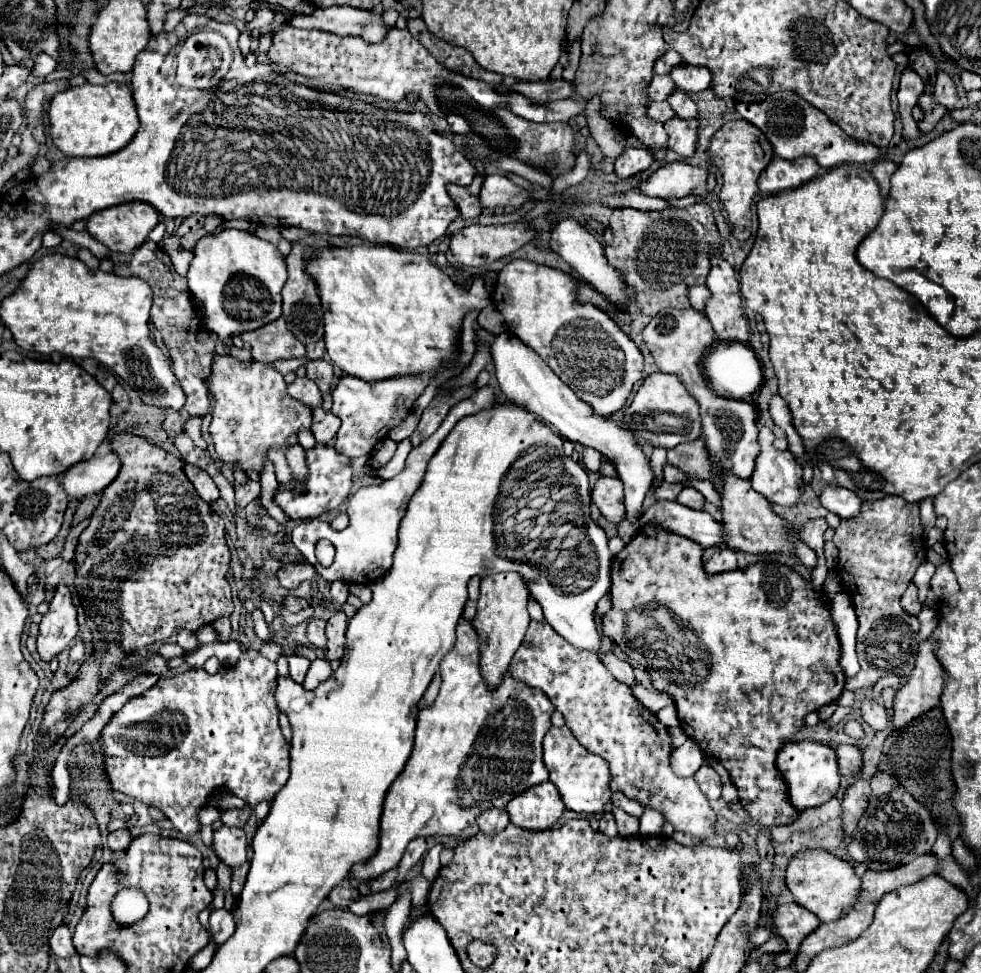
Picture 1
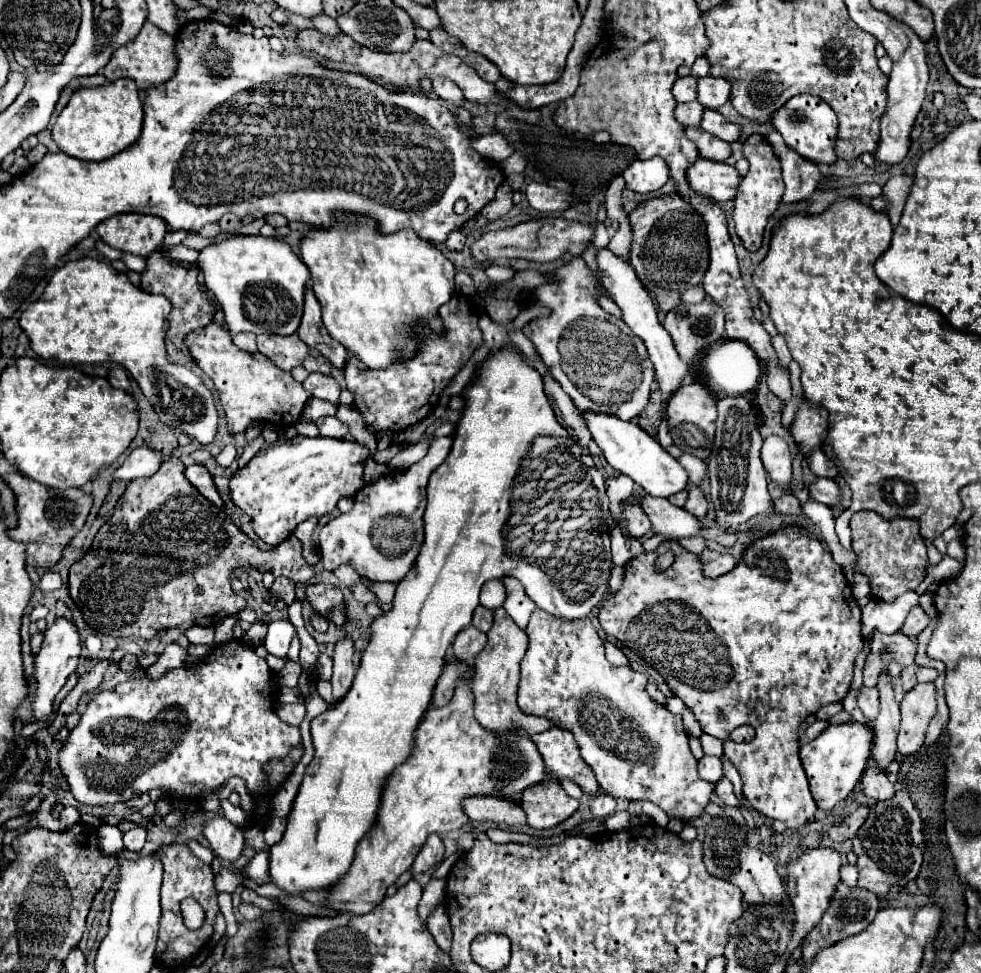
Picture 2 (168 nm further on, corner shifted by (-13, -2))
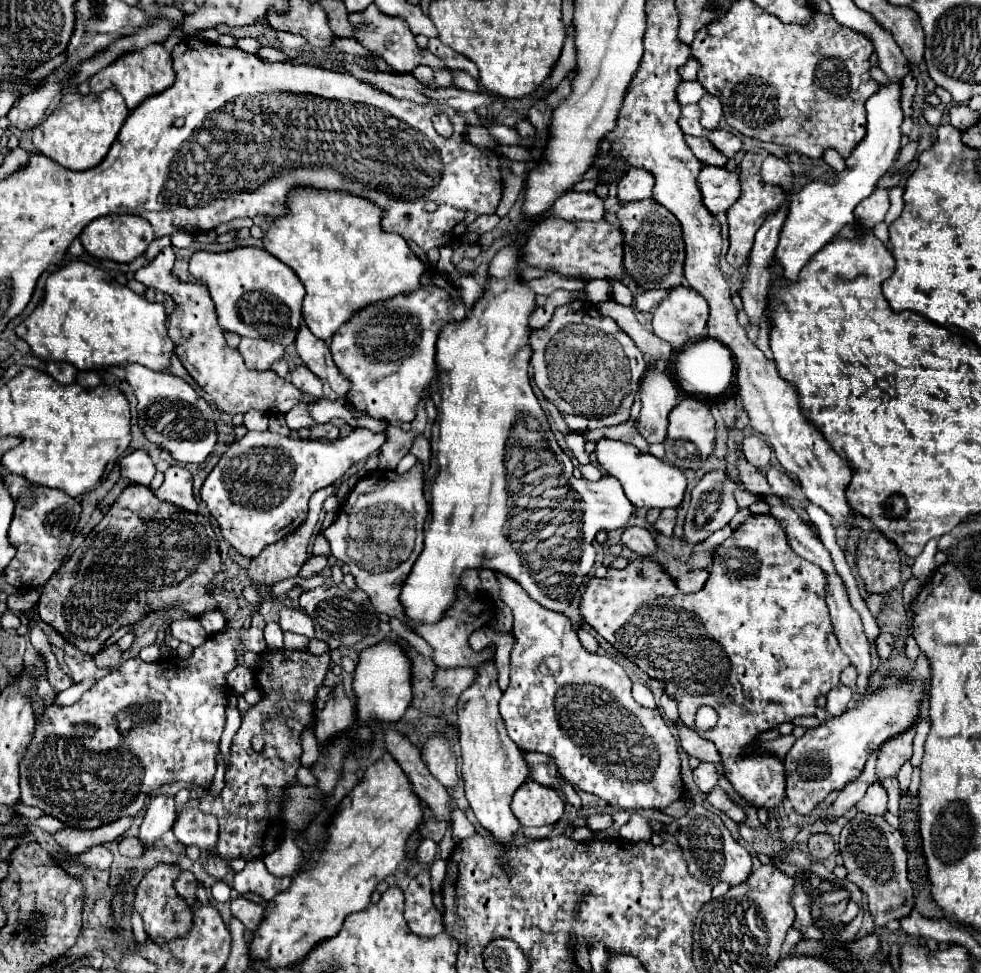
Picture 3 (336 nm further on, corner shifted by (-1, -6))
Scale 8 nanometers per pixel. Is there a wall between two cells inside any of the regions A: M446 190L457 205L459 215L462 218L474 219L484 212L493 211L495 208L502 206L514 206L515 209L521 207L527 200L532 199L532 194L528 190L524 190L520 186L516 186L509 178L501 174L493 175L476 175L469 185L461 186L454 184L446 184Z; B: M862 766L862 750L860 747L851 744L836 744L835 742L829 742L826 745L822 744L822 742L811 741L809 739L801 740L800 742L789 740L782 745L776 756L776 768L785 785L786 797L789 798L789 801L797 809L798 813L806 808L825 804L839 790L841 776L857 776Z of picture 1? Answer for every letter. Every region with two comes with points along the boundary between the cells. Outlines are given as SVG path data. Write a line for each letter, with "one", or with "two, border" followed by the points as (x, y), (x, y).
A: two, border (484, 175), (477, 195), (477, 200), (484, 210)
B: two, border (827, 746), (833, 750), (837, 769), (841, 775)

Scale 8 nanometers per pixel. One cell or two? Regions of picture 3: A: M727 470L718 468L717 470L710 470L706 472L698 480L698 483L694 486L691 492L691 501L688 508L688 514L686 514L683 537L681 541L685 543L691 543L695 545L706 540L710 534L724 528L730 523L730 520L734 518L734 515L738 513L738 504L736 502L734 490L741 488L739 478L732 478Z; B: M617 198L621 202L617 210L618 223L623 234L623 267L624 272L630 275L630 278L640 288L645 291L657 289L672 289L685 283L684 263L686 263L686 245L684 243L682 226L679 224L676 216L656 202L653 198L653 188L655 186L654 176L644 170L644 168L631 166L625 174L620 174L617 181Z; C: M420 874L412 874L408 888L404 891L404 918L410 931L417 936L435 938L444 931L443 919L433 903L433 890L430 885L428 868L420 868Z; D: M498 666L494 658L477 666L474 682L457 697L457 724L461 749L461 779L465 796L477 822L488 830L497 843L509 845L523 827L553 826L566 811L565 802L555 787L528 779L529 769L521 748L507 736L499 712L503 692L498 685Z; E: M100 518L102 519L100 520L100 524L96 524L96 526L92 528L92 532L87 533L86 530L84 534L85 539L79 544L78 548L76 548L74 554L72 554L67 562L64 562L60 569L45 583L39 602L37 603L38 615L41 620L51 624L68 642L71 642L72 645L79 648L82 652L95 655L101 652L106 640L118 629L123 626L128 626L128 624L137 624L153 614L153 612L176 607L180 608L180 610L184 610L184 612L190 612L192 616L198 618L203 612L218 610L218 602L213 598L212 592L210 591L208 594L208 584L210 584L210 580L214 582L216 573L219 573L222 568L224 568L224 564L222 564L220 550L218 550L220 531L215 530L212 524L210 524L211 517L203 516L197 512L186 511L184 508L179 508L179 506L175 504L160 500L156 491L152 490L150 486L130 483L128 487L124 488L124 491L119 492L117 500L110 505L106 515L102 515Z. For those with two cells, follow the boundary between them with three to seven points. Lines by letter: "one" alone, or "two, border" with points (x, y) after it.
A: one
B: two, border (652, 197), (636, 200), (621, 204)
C: one
D: two, border (527, 778), (515, 790), (510, 802), (511, 812), (522, 827)
E: one

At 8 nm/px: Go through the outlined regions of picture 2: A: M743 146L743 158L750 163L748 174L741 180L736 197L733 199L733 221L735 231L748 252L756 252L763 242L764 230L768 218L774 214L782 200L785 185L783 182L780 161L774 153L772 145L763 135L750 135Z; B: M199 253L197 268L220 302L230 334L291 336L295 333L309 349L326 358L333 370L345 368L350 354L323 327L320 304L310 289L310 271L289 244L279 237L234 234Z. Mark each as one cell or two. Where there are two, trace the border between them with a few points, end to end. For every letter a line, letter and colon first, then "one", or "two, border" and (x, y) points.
A: one
B: two, border (309, 288), (304, 292), (302, 314), (295, 333)

